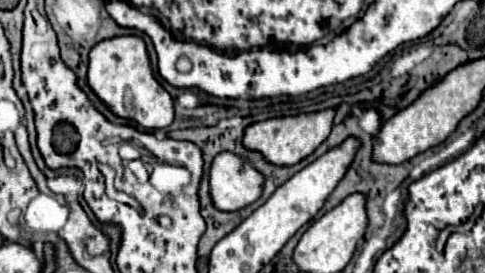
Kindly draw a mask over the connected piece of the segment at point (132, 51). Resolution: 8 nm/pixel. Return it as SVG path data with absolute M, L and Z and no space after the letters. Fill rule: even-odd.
M122 35L96 43L88 55L86 81L114 115L134 121L144 129L166 129L174 119L174 101L152 75L146 45L140 37Z

